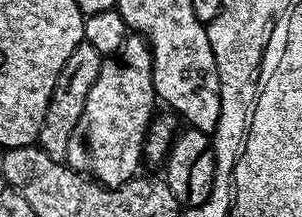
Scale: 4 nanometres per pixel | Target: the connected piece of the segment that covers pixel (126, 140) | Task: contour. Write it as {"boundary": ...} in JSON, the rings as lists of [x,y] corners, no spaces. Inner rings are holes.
{"boundary":[[[129,36],[117,54],[105,57],[98,80],[86,96],[86,108],[70,140],[67,165],[103,184],[121,186],[137,177],[144,158],[148,125],[158,110],[156,89],[152,83],[152,51],[140,36]]]}

